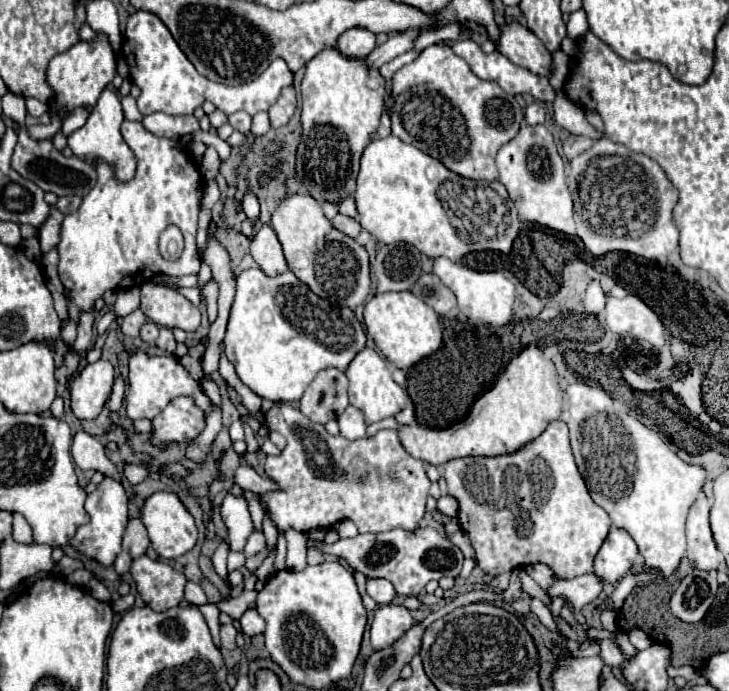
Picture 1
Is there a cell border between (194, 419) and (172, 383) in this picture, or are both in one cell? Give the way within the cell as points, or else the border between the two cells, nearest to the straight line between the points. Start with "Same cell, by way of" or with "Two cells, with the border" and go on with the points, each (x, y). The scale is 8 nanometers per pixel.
Two cells, with the border (152, 419), (162, 412), (170, 400), (183, 395), (194, 398), (195, 405), (198, 405), (199, 409), (203, 409), (206, 418)

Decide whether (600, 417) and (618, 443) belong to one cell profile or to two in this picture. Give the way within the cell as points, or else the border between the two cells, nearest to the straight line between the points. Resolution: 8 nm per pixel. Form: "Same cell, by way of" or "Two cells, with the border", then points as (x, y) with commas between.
Same cell, by way of (606, 435)

